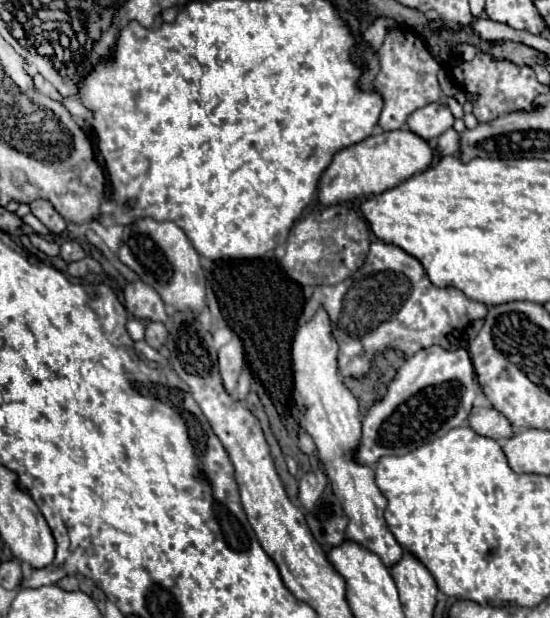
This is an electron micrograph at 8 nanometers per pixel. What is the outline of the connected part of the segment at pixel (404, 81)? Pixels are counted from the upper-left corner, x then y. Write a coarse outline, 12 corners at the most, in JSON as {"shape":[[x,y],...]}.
{"shape":[[391,26],[373,90],[379,126],[399,130],[441,98],[439,64],[417,36]]}

